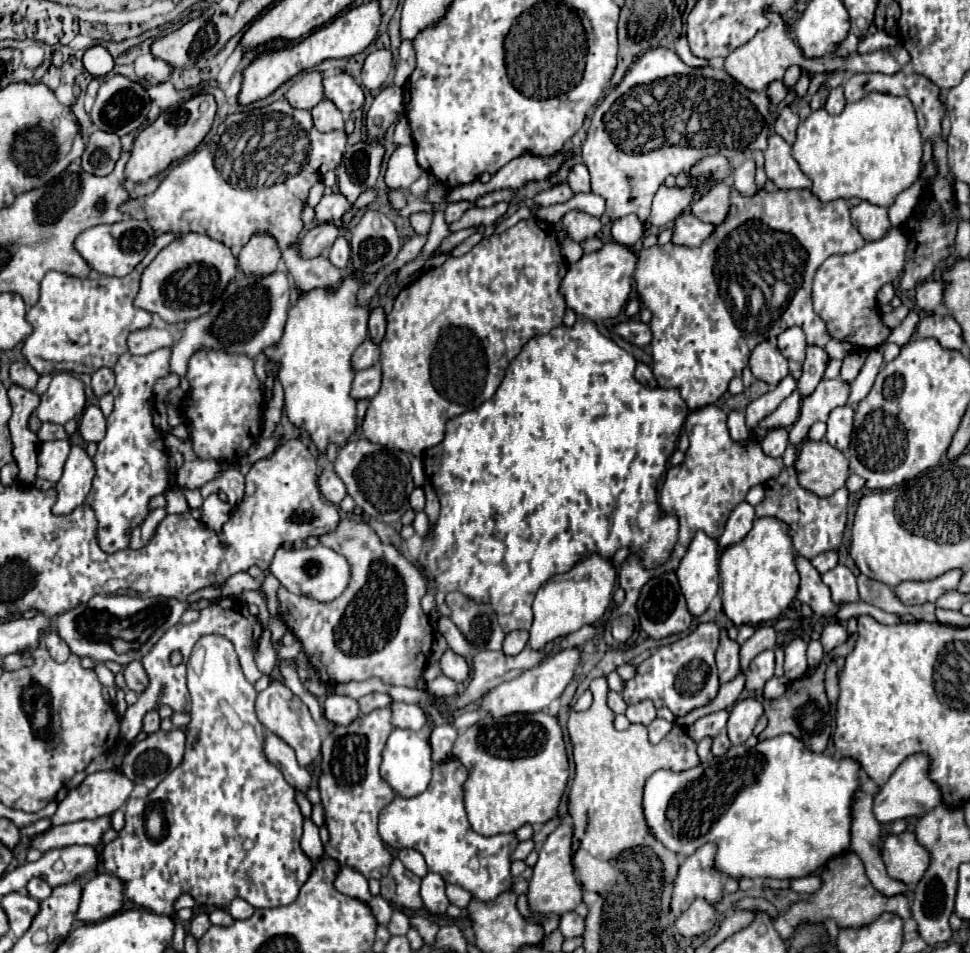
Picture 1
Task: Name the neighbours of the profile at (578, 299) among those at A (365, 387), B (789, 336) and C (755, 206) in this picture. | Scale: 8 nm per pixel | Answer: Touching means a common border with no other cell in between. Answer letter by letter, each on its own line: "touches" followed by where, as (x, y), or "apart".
A: apart
B: apart
C: touches (635, 266)

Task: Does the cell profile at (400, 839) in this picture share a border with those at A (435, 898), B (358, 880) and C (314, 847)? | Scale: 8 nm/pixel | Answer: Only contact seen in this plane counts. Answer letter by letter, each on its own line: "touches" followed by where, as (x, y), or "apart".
A: touches (439, 875)
B: apart
C: apart

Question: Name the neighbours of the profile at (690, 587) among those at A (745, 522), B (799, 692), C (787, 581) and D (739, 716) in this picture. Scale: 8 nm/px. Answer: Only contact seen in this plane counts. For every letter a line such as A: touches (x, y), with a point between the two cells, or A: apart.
A: touches (718, 545)
B: apart
C: touches (718, 573)
D: apart

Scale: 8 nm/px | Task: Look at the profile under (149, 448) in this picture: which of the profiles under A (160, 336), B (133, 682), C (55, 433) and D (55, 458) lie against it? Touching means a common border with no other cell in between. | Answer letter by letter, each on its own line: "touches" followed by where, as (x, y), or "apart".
A: touches (149, 352)
B: apart
C: apart
D: apart

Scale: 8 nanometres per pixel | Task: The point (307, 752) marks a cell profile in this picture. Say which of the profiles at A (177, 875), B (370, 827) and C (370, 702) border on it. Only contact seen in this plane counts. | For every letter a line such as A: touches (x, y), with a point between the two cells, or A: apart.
A: touches (256, 715)
B: touches (320, 747)
C: apart

